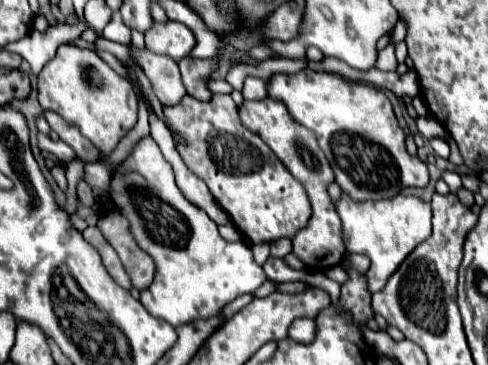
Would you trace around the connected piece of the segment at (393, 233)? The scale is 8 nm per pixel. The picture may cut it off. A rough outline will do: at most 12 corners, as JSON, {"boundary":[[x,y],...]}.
{"boundary":[[415,196],[335,206],[345,250],[365,254],[371,294],[431,236]]}

